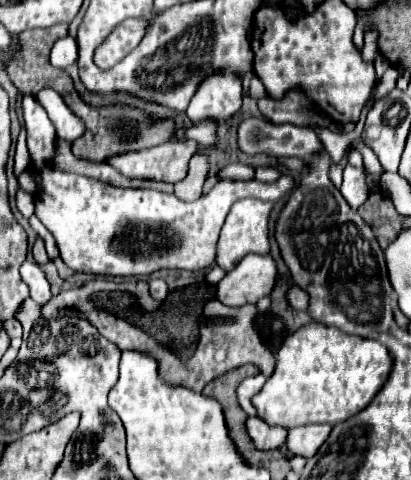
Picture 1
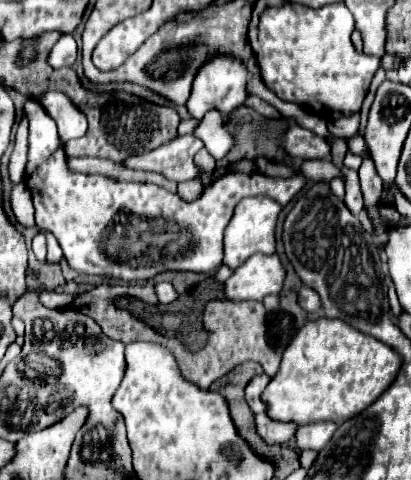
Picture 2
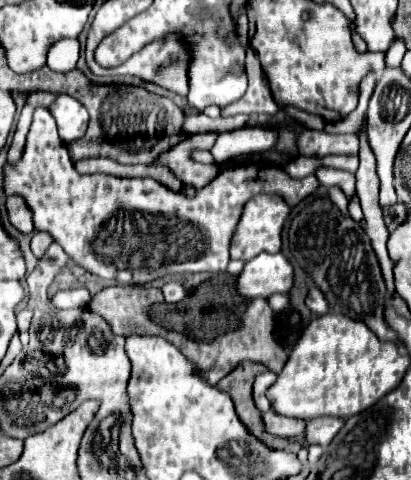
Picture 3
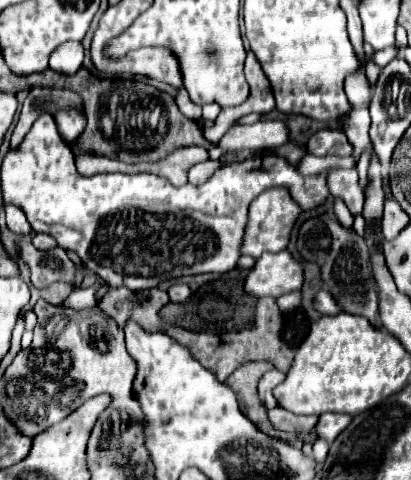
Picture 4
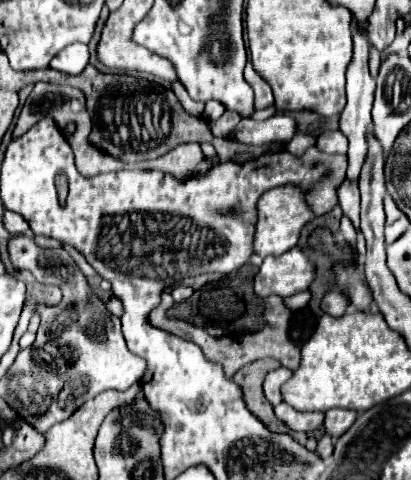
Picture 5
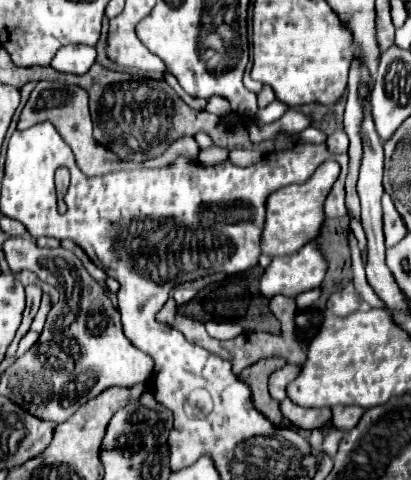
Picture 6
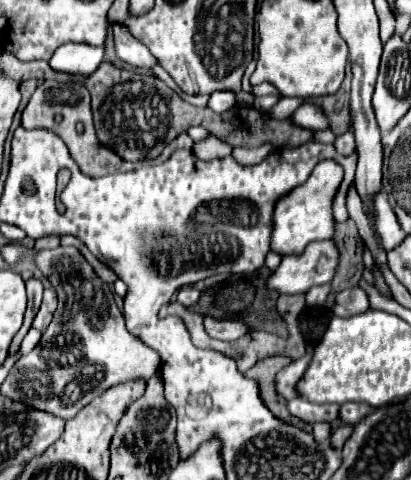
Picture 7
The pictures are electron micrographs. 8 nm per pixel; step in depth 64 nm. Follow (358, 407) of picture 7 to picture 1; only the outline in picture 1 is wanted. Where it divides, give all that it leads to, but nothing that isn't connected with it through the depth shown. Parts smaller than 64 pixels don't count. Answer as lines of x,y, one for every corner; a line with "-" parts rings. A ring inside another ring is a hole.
312,424
312,426
298,426
288,430
286,448
294,456
312,458
316,450
322,446
322,442
328,438
332,426
328,424

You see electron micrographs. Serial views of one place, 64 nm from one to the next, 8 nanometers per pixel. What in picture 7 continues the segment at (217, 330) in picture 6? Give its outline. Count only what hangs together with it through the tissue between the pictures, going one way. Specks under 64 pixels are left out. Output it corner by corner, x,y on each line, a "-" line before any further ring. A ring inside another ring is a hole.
204,318
204,326
208,328
208,334
218,340
236,340
248,332
248,326
238,320
216,320
216,318

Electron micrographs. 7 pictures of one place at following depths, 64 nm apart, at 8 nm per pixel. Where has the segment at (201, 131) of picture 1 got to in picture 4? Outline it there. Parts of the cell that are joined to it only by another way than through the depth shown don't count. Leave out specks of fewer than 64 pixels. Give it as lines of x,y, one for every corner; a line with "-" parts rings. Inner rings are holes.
258,120
250,126
232,126
220,142
210,148
210,158
220,160
226,152
236,150
266,150
266,148
278,148
286,142
288,130
282,122
276,120

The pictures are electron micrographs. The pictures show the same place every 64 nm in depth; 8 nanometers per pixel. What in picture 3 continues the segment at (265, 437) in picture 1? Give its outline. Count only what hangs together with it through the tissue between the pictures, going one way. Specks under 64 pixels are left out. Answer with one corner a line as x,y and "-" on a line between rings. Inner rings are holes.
272,408
262,412
262,422
266,426
266,432
270,432
274,436
282,436
282,438
300,438
304,434
304,428
306,428
304,420
276,416
272,412

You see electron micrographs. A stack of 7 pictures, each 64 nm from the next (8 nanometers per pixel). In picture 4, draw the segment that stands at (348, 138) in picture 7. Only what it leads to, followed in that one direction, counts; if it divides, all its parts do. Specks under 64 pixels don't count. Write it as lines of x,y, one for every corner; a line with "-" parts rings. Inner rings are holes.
318,130
310,134
306,142
306,152
314,156
326,156
326,154
338,154
338,156
350,156
354,152
354,146
346,138
344,132
338,130

